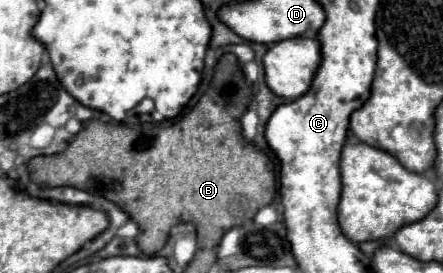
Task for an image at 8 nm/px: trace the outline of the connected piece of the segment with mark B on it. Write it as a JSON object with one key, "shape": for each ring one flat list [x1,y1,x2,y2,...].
{"shape":[[225,54,221,56,215,68,215,78,207,94,209,98,205,96,203,102,197,102,197,106,189,114,185,114,183,120,167,128,161,128,157,124,143,124,139,126,139,130,129,128,125,124,115,124,115,122,105,124,101,120,89,120,95,124,89,126,83,124,83,130,69,142,65,154,35,156,33,160,29,160,27,168,31,180,35,184,45,184,49,188,67,186,67,182,71,186,73,182,73,188,101,194,107,200,115,202,131,216,131,220,139,224,137,244,145,254,159,252,167,242,169,230,179,222,193,222,197,226,199,248,217,248,227,230,249,222,261,206,271,204,277,192,271,158,265,152,257,150,241,134,239,118,245,114,251,102,251,94,253,94,253,84,245,78,239,60,235,56]]}

